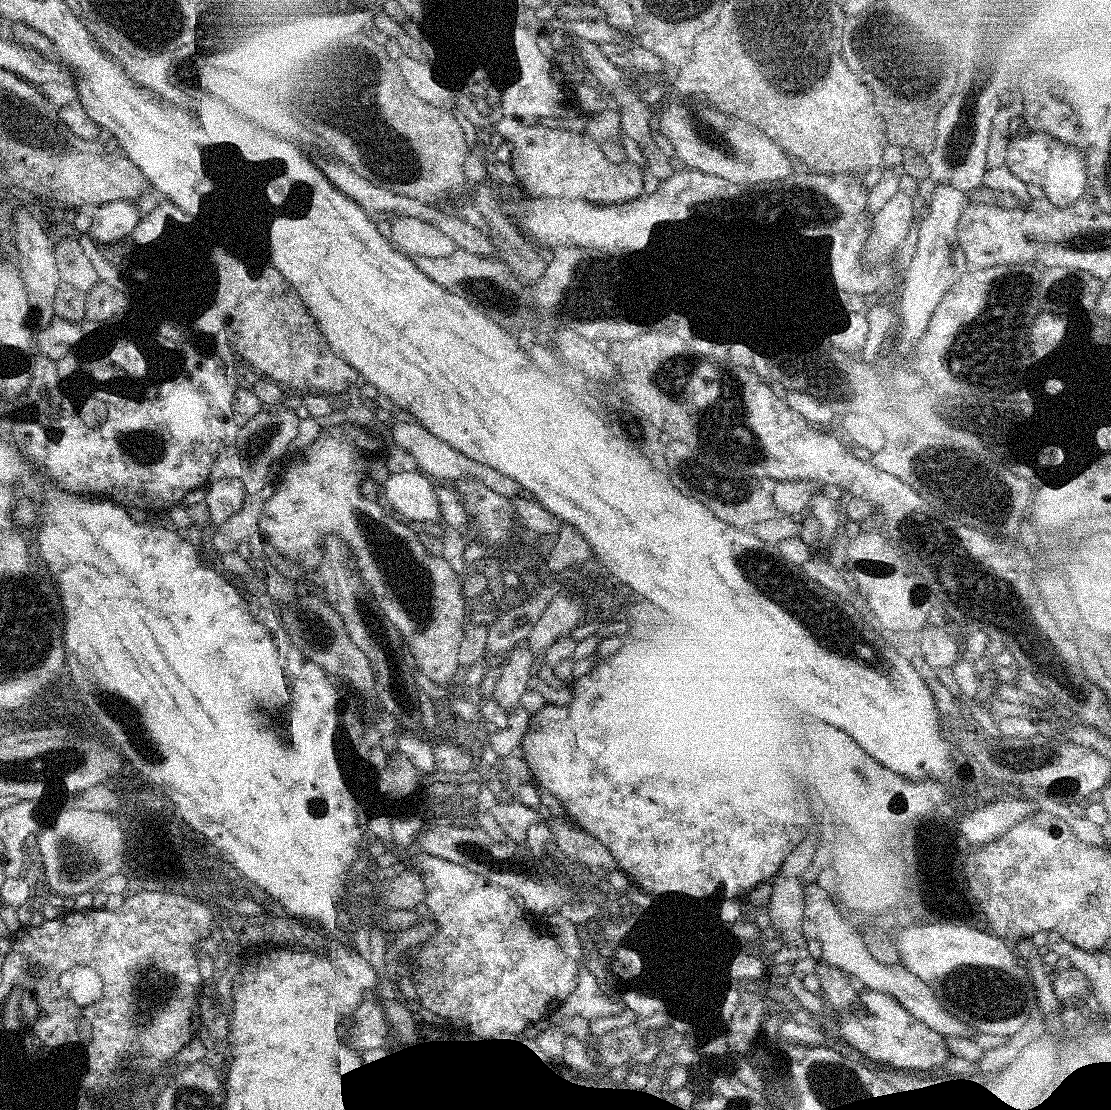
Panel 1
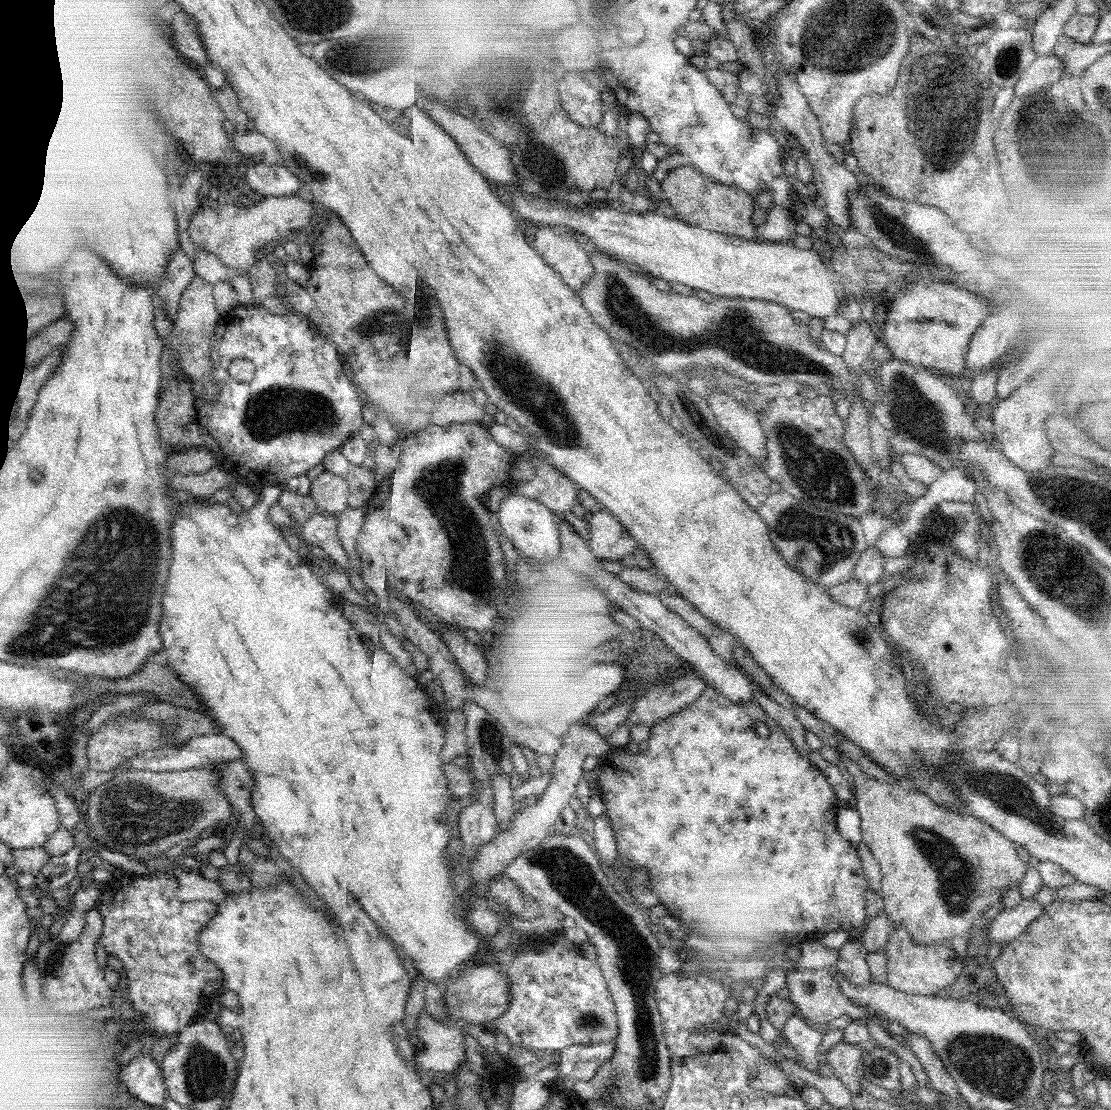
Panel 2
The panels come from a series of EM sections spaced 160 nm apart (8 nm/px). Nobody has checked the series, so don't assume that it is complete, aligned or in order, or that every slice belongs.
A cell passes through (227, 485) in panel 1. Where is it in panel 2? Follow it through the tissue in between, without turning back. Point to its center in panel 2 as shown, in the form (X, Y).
(331, 492)

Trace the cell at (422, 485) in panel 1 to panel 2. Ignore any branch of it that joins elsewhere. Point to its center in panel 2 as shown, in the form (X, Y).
(532, 528)

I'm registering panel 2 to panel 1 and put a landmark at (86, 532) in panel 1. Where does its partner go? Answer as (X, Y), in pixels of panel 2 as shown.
(181, 496)

